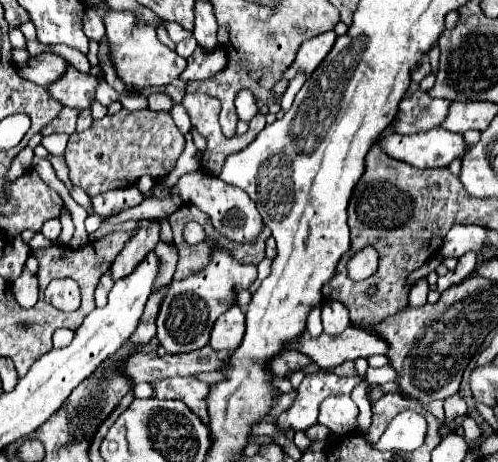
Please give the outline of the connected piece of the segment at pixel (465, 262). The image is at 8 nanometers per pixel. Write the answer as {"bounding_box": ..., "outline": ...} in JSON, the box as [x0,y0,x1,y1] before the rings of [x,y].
{"bounding_box":[438,251,478,291],"outline":[[[472,251],[470,253],[464,253],[458,259],[458,267],[438,279],[438,291],[446,291],[452,285],[458,285],[464,279],[468,279],[474,273],[474,269],[476,269],[476,261],[478,261],[478,255],[476,253],[472,253]]]}

